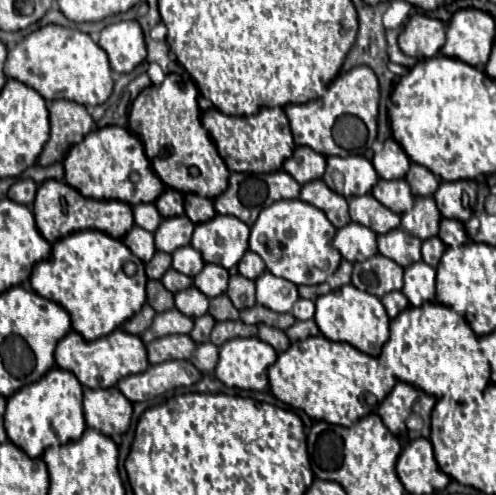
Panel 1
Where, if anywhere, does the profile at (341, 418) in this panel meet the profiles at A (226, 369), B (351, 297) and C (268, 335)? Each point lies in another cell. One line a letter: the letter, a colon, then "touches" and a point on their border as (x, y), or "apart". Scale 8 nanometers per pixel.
A: touches (267, 371)
B: touches (350, 344)
C: touches (285, 350)

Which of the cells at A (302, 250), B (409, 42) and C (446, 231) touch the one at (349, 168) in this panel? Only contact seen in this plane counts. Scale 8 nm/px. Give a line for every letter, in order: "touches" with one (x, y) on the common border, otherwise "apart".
A: apart
B: apart
C: apart

